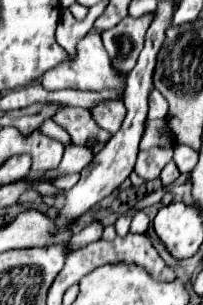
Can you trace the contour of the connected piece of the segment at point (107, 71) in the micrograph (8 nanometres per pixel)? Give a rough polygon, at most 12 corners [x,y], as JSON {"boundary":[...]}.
{"boundary":[[100,34],[78,42],[74,62],[42,78],[46,90],[124,90]]}

